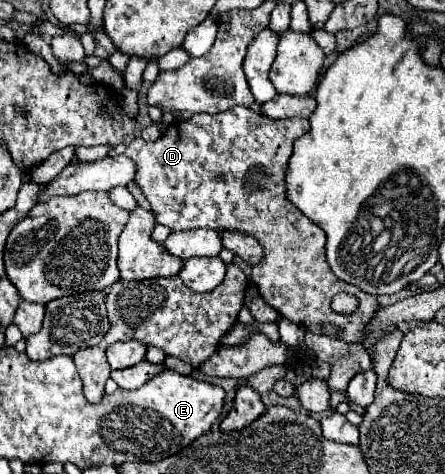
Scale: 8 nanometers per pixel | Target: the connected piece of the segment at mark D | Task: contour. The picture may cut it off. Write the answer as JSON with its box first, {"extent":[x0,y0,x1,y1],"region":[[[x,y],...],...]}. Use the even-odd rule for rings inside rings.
{"extent":[126,107,378,343],"region":[[[234,107],[218,115],[200,113],[188,121],[176,121],[156,143],[146,143],[142,137],[136,137],[126,147],[126,155],[136,163],[134,183],[140,187],[142,195],[152,205],[156,223],[168,225],[172,231],[206,227],[214,231],[236,229],[254,235],[264,249],[262,263],[252,269],[252,283],[256,283],[262,299],[282,317],[306,327],[306,331],[324,335],[322,327],[334,325],[338,327],[336,339],[344,343],[356,343],[358,339],[362,339],[362,327],[378,309],[378,297],[340,281],[332,273],[326,261],[326,233],[318,229],[316,223],[310,223],[310,219],[306,219],[306,215],[302,215],[302,211],[298,211],[298,207],[292,207],[290,199],[286,199],[286,167],[292,155],[292,145],[308,129],[310,123],[302,117],[274,121],[262,113],[254,113],[252,109]],[[336,293],[356,295],[360,301],[356,313],[334,313],[330,309],[330,299]]]}

